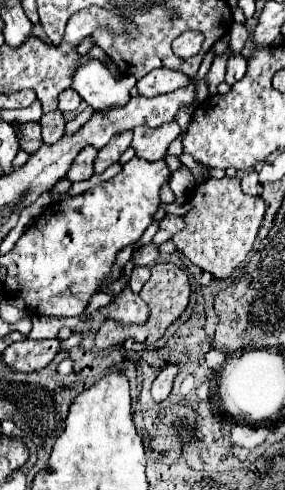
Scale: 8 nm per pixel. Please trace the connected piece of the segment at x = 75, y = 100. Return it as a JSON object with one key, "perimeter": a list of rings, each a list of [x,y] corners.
{"perimeter":[[[65,89],[61,95],[59,95],[59,109],[61,111],[73,111],[73,109],[77,109],[79,107],[79,103],[81,103],[81,99],[79,99],[79,93],[75,91],[75,89]]]}

